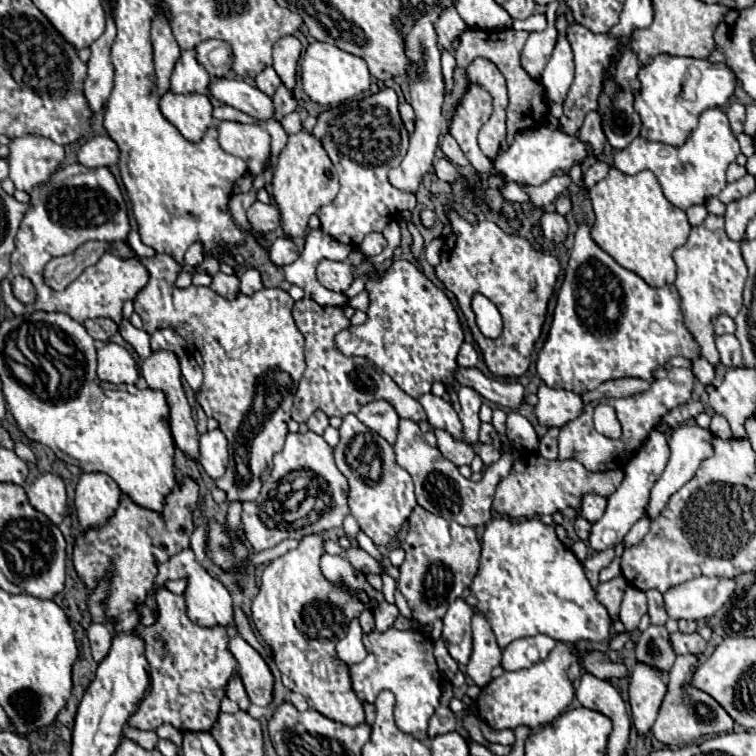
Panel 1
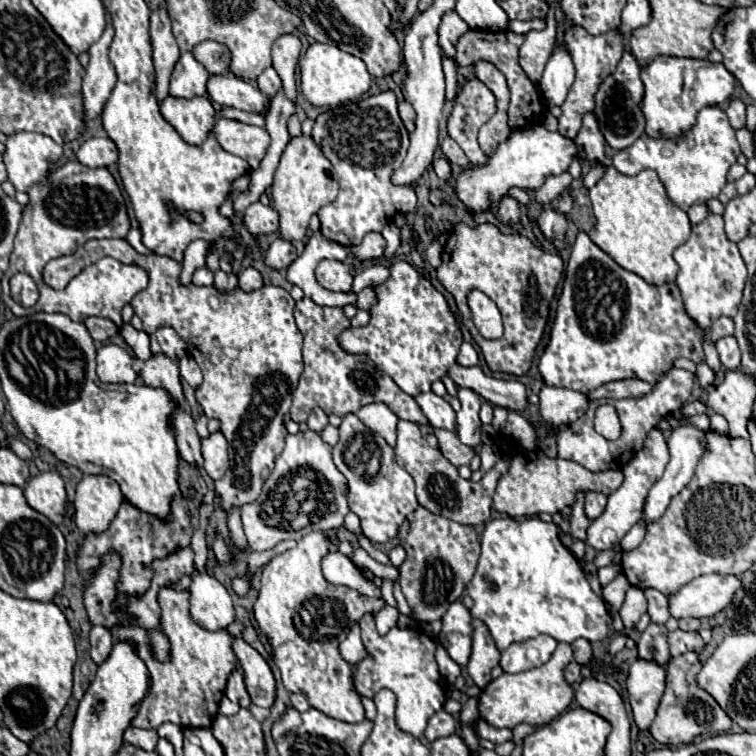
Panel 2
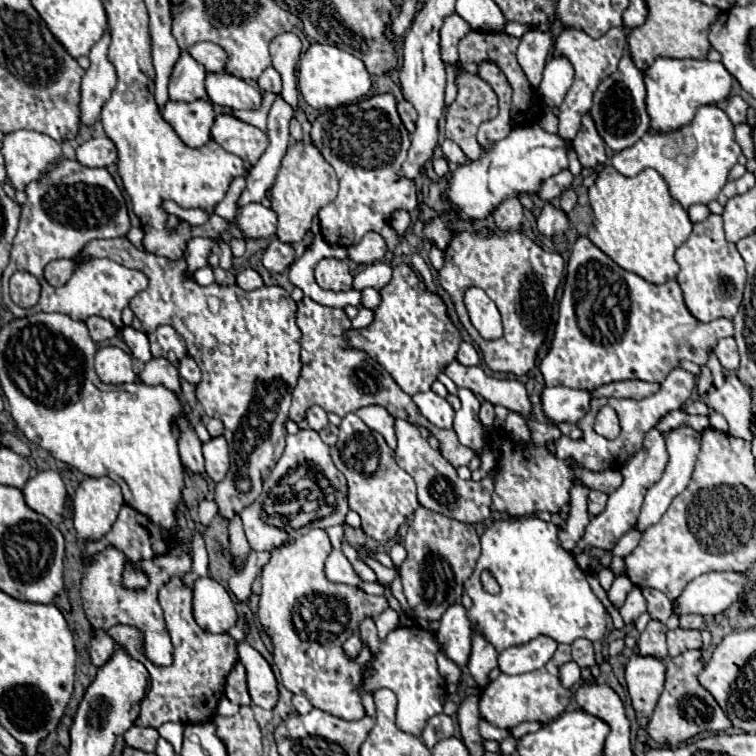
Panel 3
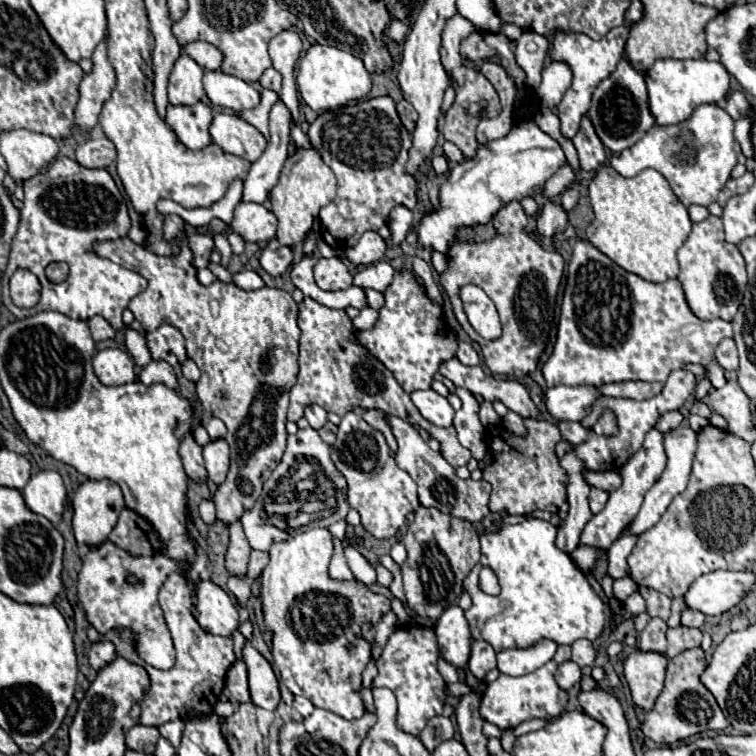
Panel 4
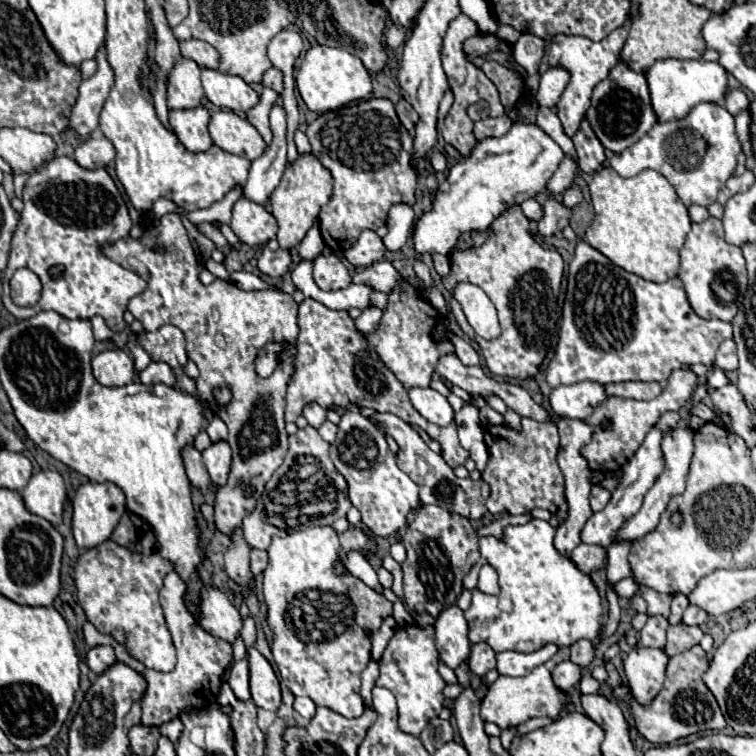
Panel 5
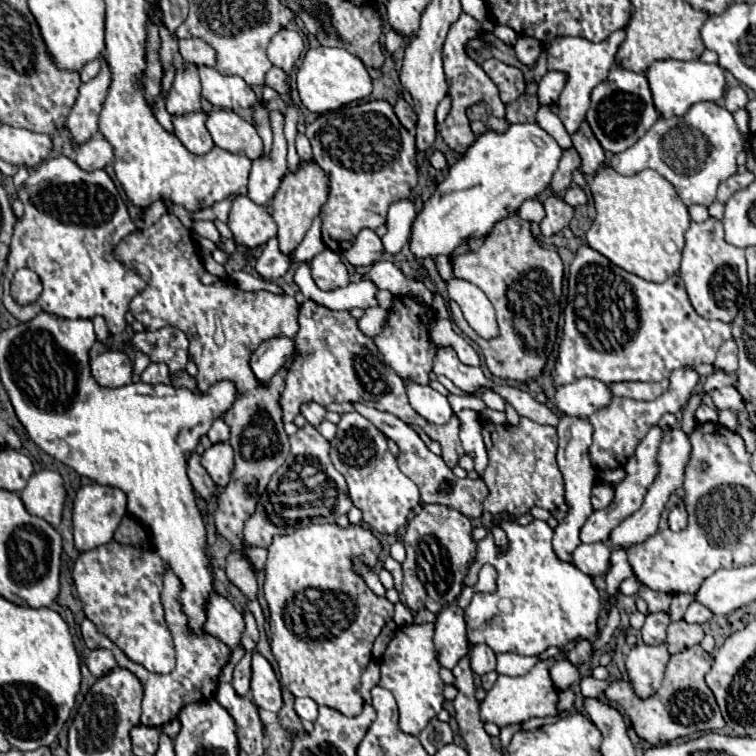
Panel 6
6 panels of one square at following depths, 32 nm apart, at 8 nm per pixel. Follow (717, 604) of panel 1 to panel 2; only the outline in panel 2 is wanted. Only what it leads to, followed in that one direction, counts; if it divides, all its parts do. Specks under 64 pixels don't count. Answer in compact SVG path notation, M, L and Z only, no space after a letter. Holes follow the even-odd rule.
M704 574L688 582L676 596L670 596L670 614L674 618L708 618L724 610L742 588L738 576Z

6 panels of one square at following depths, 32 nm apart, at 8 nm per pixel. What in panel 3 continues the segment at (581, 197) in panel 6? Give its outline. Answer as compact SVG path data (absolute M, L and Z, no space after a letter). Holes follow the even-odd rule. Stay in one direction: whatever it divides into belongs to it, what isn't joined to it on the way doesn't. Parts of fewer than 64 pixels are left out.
M566 190L566 192L560 196L560 208L564 212L569 213L574 208L576 200L578 200L578 194L576 194L574 190Z

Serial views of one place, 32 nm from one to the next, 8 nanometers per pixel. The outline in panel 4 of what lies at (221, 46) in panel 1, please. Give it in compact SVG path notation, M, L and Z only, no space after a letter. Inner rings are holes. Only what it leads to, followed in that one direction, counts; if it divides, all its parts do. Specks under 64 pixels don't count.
M200 40L188 42L182 46L182 50L206 70L218 70L222 64L222 52L208 42L200 42Z

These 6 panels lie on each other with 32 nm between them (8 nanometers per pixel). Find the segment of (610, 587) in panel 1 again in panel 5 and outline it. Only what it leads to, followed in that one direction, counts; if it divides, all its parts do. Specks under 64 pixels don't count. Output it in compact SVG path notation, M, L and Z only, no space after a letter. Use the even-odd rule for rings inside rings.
M624 578L624 580L620 580L620 582L614 586L614 590L616 590L616 594L622 596L622 598L632 598L632 596L638 592L638 584L636 584L634 578Z

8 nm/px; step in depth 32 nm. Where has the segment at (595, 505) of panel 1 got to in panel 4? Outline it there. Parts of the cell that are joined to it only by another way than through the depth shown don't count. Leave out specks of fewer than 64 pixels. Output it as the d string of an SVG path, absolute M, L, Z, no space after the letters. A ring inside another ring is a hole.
M592 488L592 492L590 492L590 510L600 512L606 502L608 502L608 492L604 492L600 488Z

